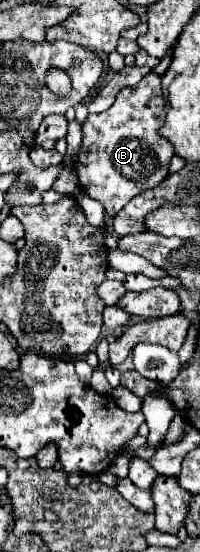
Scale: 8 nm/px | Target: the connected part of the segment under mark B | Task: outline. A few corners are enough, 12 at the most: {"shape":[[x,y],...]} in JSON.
{"shape":[[161,76],[87,118],[75,170],[115,216],[165,180]]}

